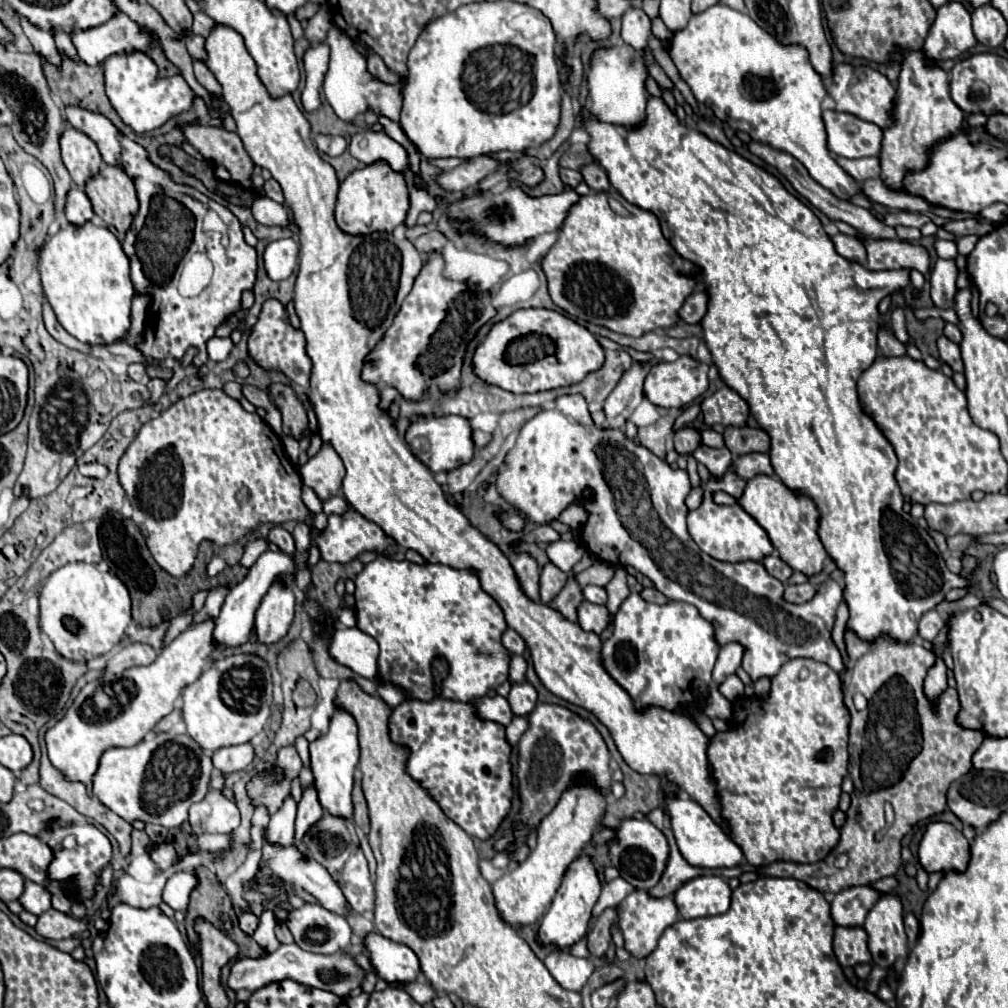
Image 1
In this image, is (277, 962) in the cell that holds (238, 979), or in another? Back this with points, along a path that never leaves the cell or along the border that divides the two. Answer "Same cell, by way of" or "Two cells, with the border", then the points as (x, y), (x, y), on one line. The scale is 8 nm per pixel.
Same cell, by way of (258, 972)

